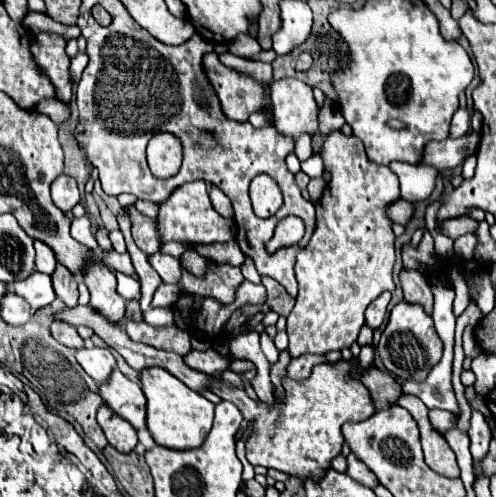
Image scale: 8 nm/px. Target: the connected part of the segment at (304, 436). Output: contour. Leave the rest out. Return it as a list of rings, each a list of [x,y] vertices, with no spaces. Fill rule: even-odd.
[[[357,357],[349,361],[341,359],[329,365],[317,365],[317,369],[313,369],[313,373],[305,381],[285,379],[283,417],[281,405],[265,409],[263,403],[255,403],[253,399],[249,399],[243,389],[235,389],[227,383],[213,381],[211,391],[219,395],[223,401],[231,401],[233,405],[237,405],[237,409],[247,421],[255,419],[255,429],[245,445],[247,459],[253,465],[273,467],[289,475],[297,475],[301,479],[319,479],[323,471],[329,467],[331,459],[341,453],[345,441],[341,425],[345,421],[363,421],[369,417],[369,391],[363,387],[361,379],[355,377],[355,371],[359,371]]]

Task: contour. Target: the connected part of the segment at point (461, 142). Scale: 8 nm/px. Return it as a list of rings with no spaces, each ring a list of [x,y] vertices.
[[[471,133],[469,137],[461,139],[443,139],[443,141],[429,141],[423,149],[421,165],[431,165],[437,171],[457,167],[469,153],[475,153],[479,145],[479,135]]]

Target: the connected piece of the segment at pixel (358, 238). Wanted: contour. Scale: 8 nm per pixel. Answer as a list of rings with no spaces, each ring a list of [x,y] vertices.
[[[335,129],[323,135],[323,139],[325,143],[319,155],[325,163],[325,169],[331,173],[331,179],[321,199],[315,203],[317,229],[311,237],[313,243],[303,247],[297,254],[295,273],[299,281],[299,297],[293,311],[289,313],[291,357],[299,357],[303,353],[339,351],[343,347],[349,347],[357,339],[357,333],[365,323],[365,307],[383,291],[395,289],[391,275],[391,267],[395,263],[395,235],[391,231],[391,221],[385,215],[385,207],[399,199],[397,175],[387,165],[373,165],[373,161],[369,161],[365,153],[365,147],[353,135],[345,135],[343,131]]]

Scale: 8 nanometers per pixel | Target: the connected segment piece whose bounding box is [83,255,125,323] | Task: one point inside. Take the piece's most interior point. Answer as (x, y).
(100, 279)

